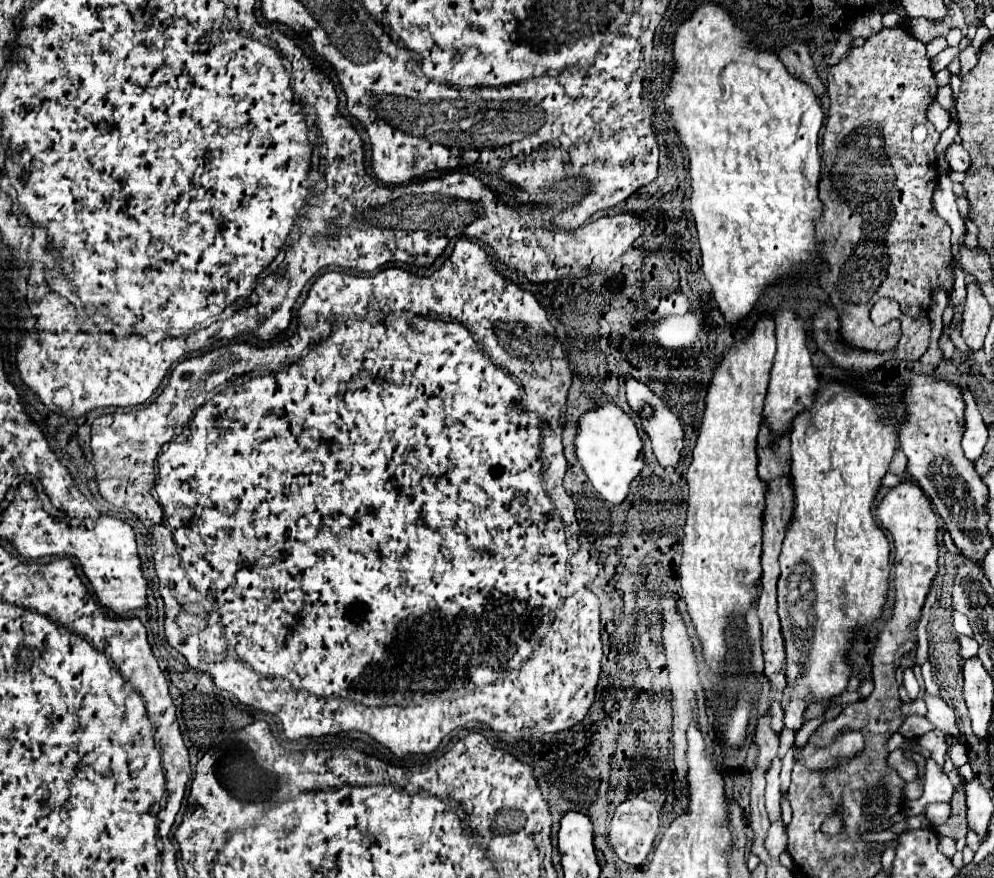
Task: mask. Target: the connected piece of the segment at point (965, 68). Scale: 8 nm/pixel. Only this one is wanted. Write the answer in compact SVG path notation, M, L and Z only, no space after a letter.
M964 48L960 52L960 72L962 72L960 76L968 74L976 66L976 62L978 62L978 50L976 48Z

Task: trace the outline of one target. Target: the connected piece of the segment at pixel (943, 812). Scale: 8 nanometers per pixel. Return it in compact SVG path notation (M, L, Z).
M944 802L928 804L926 810L924 810L924 816L926 816L926 820L928 820L930 826L946 824L948 818L950 818L950 804L944 804Z

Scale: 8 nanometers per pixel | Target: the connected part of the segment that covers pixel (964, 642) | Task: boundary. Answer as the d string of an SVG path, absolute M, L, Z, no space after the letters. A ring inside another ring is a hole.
M960 634L958 636L958 642L960 642L960 654L964 658L970 658L970 656L976 656L978 654L978 644L974 642L974 638Z

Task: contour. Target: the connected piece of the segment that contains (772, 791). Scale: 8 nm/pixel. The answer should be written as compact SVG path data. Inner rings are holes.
M776 756L766 772L766 812L768 812L768 820L776 822L780 818L780 768L782 768L782 760Z

